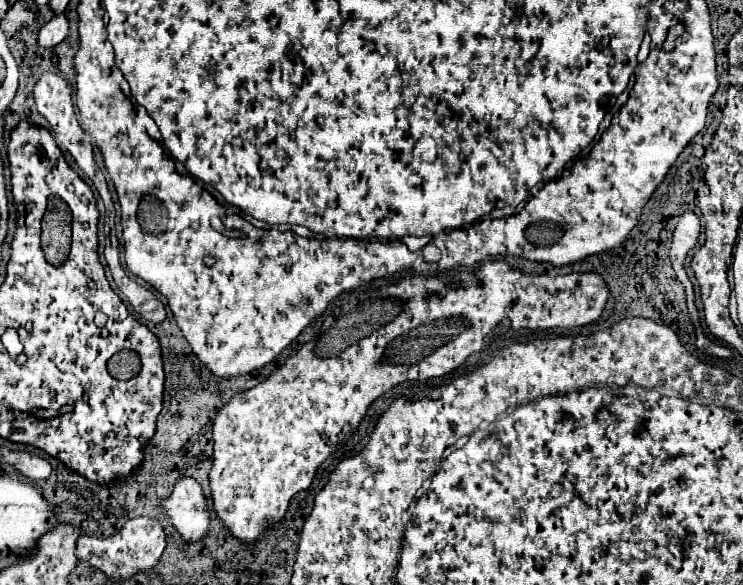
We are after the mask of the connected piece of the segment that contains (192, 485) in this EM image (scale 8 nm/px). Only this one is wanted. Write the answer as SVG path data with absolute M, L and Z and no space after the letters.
M181 476L179 482L175 482L173 492L159 500L159 508L185 542L197 542L207 536L211 512L197 480Z

